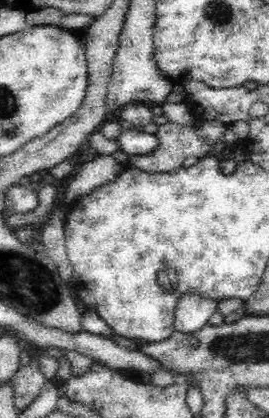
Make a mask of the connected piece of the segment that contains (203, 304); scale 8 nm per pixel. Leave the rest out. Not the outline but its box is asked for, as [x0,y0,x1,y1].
[176,293,218,333]

